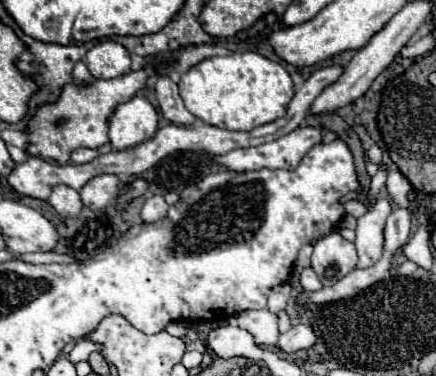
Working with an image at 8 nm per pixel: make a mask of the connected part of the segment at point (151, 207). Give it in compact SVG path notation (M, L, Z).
M150 196L144 206L142 206L142 220L144 222L156 222L160 218L164 218L168 212L168 204L162 196Z

